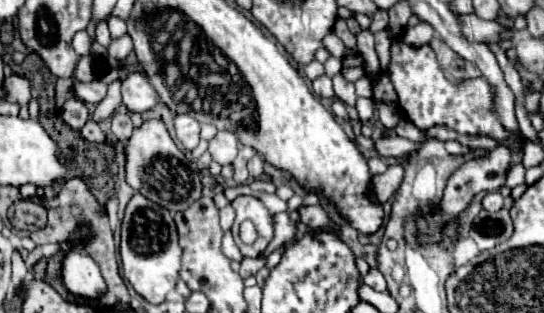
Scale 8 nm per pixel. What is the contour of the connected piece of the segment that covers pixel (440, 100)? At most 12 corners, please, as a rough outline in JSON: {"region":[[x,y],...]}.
{"region":[[392,38],[386,68],[420,130],[506,142],[486,78],[452,82],[430,44]]}

